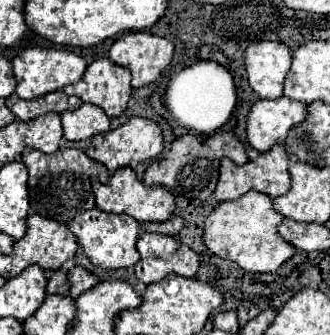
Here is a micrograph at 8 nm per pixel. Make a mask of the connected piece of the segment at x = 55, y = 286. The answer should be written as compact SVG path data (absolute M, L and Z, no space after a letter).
M63 268L53 272L51 280L47 282L47 294L59 294L59 296L69 294L69 280L67 280L67 272Z

